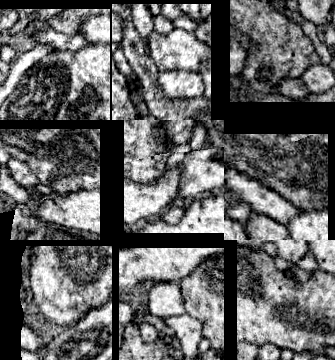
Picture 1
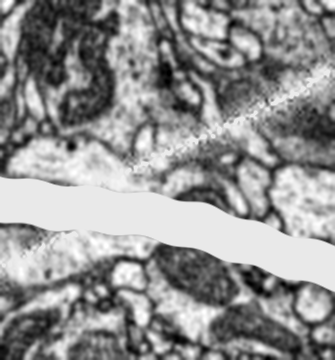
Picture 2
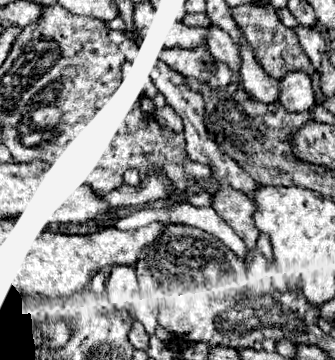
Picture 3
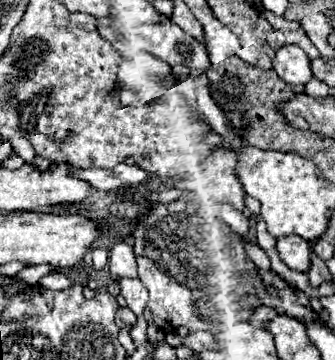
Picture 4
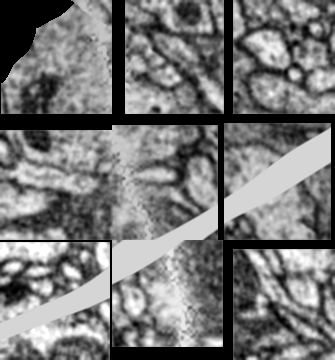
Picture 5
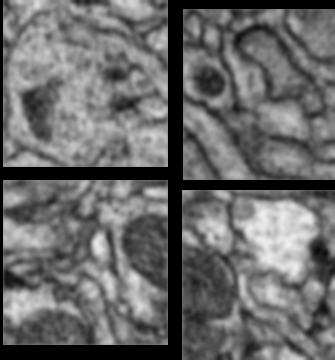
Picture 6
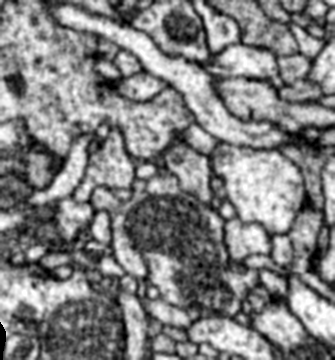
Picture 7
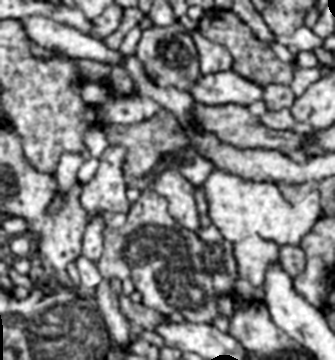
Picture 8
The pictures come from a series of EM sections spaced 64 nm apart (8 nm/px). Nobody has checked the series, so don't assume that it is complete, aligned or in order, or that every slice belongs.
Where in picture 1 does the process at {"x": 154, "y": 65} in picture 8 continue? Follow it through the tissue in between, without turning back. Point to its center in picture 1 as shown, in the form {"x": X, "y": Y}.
{"x": 184, "y": 85}

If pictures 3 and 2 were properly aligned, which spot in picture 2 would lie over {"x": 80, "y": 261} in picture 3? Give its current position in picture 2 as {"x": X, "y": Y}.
{"x": 85, "y": 250}

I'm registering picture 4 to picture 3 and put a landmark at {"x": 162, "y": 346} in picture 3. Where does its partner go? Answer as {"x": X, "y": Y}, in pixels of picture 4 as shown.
{"x": 152, "y": 332}

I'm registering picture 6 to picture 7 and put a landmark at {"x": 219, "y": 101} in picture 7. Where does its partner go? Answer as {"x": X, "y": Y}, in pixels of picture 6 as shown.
{"x": 240, "y": 157}

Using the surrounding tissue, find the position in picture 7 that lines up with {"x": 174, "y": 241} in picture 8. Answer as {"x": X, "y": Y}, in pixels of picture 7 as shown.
{"x": 183, "y": 216}

